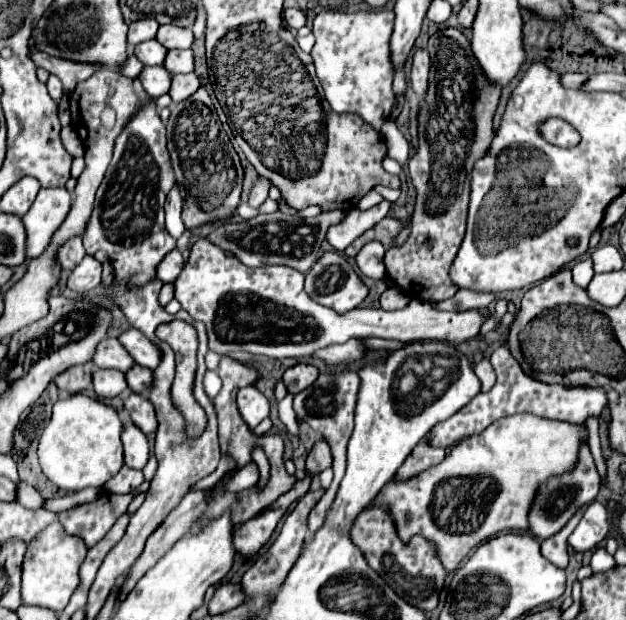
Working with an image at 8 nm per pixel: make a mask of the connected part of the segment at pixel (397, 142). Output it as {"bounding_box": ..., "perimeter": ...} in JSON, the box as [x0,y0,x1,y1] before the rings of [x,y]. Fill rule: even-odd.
{"bounding_box":[382,121,408,165],"perimeter":[[[386,121],[382,125],[382,135],[384,135],[384,141],[388,145],[388,155],[404,165],[408,161],[408,141],[402,137],[402,133],[396,127],[396,123]]]}

